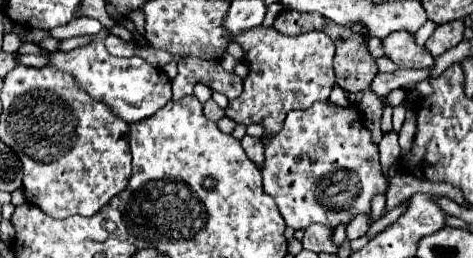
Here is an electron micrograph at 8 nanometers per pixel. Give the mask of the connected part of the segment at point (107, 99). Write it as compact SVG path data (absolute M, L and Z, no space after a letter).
M99 40L75 48L71 52L53 52L51 64L69 72L81 86L85 86L91 98L105 102L117 116L121 116L129 124L153 116L159 108L163 108L171 100L171 80L165 76L161 68L147 64L139 56L131 58L111 56L105 44Z

